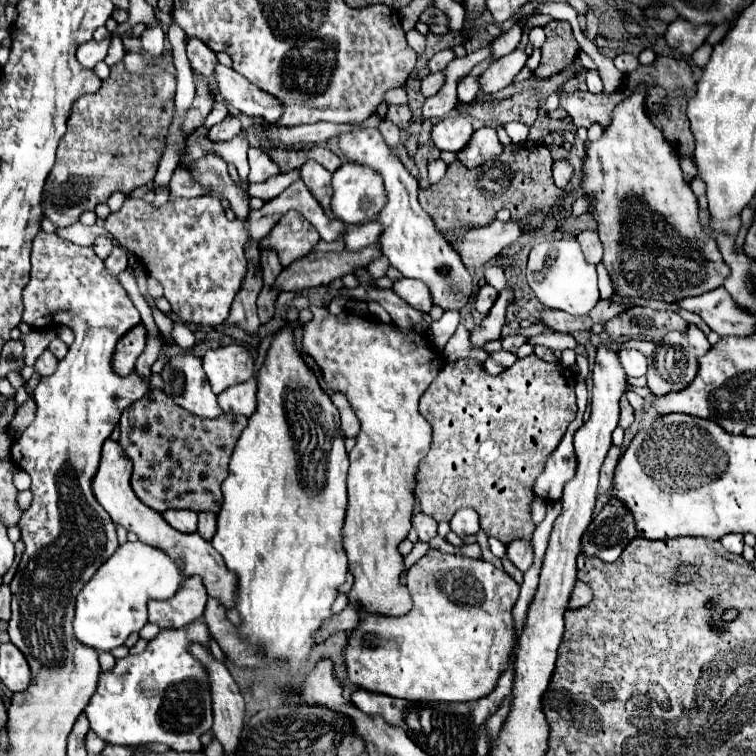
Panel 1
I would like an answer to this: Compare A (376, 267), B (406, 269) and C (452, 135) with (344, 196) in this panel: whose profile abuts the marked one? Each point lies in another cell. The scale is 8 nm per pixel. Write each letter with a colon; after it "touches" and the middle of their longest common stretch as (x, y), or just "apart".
A: apart
B: touches (381, 180)
C: apart

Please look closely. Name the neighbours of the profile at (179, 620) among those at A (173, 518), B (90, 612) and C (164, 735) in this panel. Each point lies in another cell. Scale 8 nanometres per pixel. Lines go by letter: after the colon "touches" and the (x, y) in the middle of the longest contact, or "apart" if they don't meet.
A: apart
B: touches (161, 599)
C: touches (182, 626)

